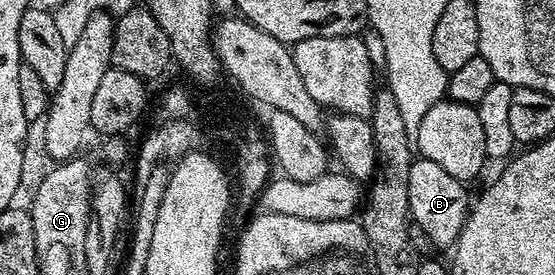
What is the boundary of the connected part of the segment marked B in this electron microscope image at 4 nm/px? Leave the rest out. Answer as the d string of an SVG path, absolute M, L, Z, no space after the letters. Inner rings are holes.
M419 157L412 160L408 175L408 207L412 222L419 224L419 229L435 245L454 246L459 240L459 233L467 221L469 212L468 186L453 179L449 171L444 171L438 163Z

